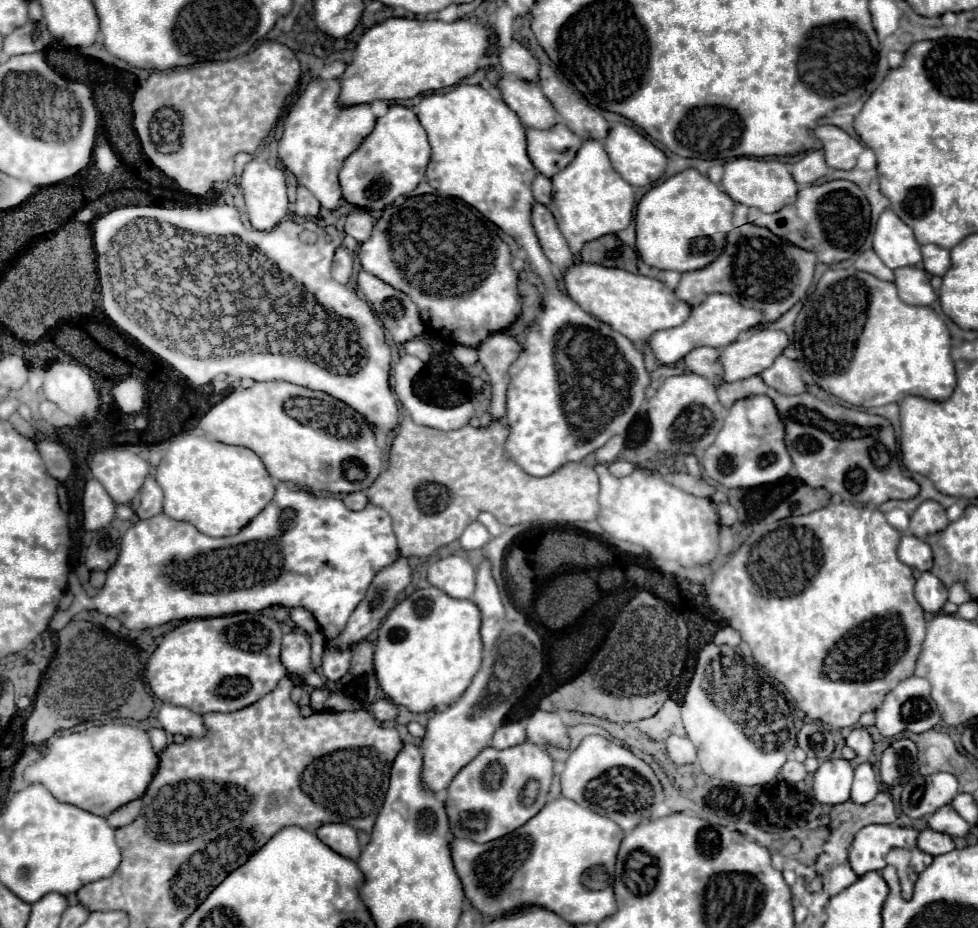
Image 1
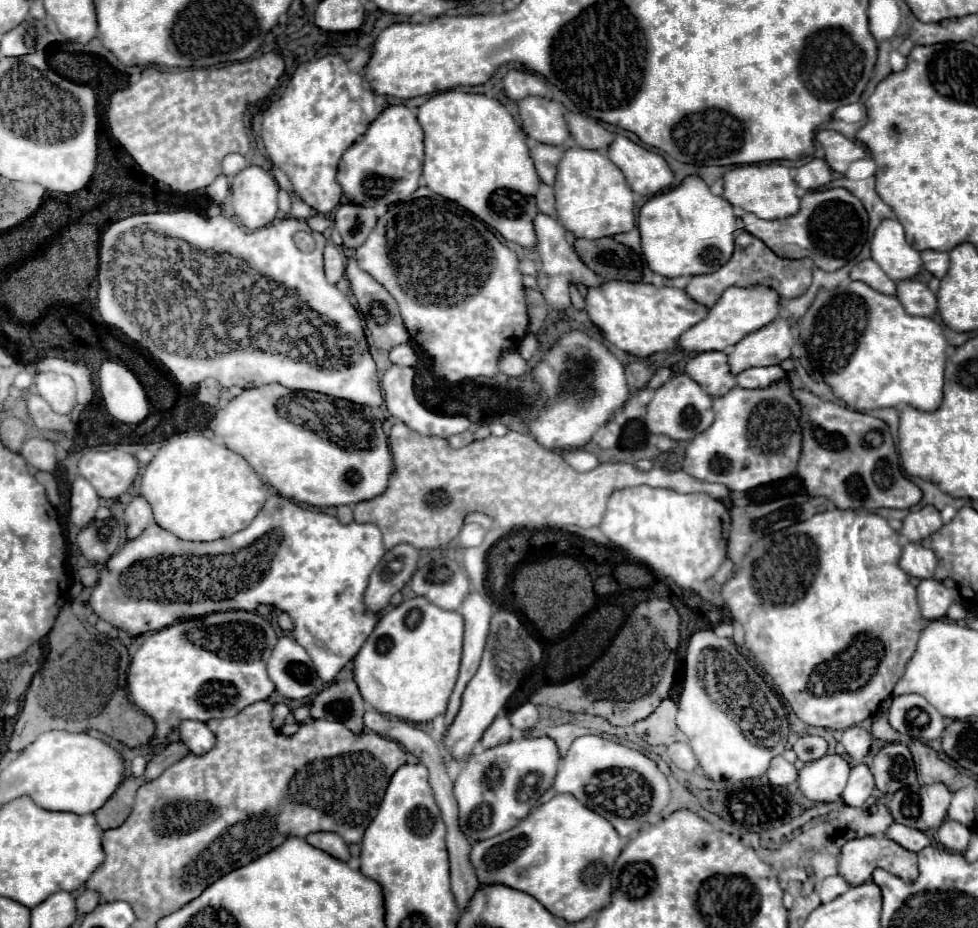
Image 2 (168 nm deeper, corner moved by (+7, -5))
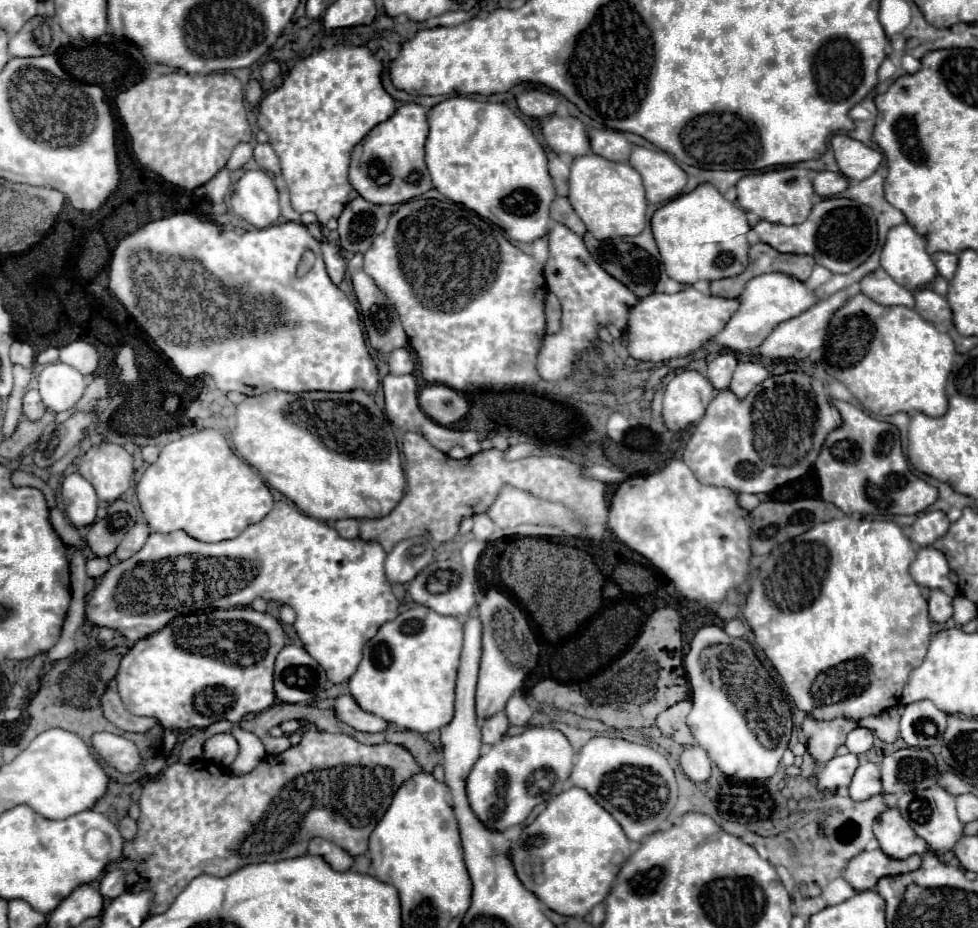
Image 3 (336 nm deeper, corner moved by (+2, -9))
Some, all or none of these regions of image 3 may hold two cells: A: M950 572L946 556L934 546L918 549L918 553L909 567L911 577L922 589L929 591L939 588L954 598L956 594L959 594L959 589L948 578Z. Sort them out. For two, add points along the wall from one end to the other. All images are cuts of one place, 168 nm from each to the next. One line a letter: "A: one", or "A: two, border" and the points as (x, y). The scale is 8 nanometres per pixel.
A: one

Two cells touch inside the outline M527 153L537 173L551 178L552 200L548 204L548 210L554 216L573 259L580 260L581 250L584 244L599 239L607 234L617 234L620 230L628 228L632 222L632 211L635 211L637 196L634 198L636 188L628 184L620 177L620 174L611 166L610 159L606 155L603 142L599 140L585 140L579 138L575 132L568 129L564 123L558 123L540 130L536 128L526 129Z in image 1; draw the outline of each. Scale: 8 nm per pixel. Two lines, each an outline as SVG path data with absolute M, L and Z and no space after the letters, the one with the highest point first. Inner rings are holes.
M561 121L545 130L526 129L526 139L527 153L537 173L551 179L567 168L585 142Z
M585 140L576 157L567 168L552 176L552 200L548 210L554 216L573 259L580 260L584 244L607 234L617 234L628 228L635 211L636 188L620 177L611 166L603 142Z

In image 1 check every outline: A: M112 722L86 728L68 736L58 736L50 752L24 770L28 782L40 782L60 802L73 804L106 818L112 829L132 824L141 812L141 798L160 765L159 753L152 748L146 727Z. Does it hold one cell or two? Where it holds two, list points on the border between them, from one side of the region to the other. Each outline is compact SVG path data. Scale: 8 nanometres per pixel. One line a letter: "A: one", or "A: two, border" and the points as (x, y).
A: two, border (140, 799), (136, 798), (126, 803), (106, 818)

